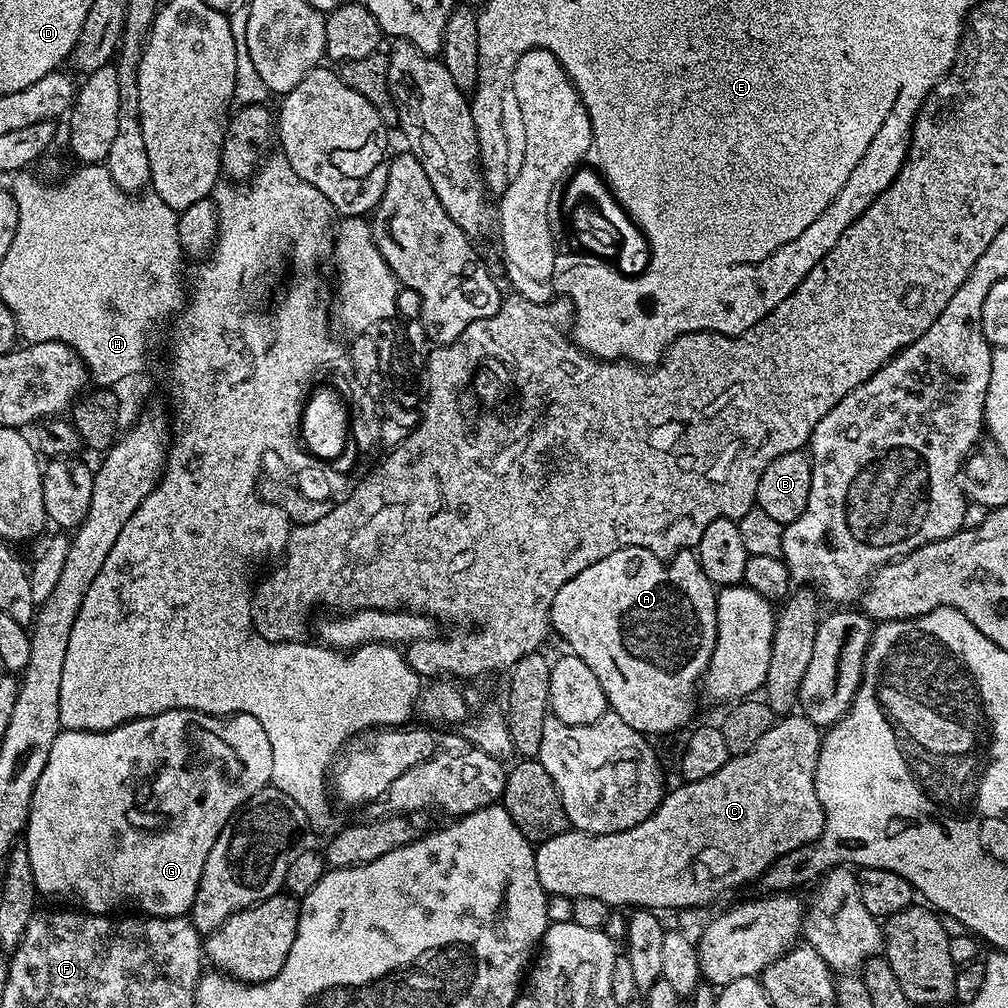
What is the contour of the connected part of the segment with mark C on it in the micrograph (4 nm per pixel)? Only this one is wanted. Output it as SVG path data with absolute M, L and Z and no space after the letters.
M788 714L777 719L762 738L746 754L732 756L724 765L722 770L710 774L710 778L701 780L690 780L681 783L681 788L676 788L667 793L664 801L657 806L654 814L638 826L630 830L621 832L611 832L601 836L593 836L591 832L578 832L569 830L558 834L554 838L543 841L535 849L536 853L536 873L538 882L544 891L551 896L567 896L575 898L578 896L589 896L590 898L602 898L609 906L624 906L620 904L633 904L631 907L636 910L661 910L660 908L700 908L703 904L712 904L719 896L724 896L727 892L732 892L735 888L740 888L743 884L748 884L751 880L759 881L764 875L764 871L778 858L790 854L790 850L798 850L807 844L813 844L824 834L824 807L818 800L818 790L816 789L816 767L818 766L818 754L820 753L820 742L822 739L821 729L803 714Z

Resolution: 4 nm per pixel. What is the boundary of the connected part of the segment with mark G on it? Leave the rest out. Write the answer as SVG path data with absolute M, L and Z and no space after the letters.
M175 708L168 710L157 716L138 716L125 724L117 724L110 730L105 732L74 732L71 730L61 730L58 738L54 738L54 746L50 746L50 758L46 758L46 766L42 770L42 774L38 778L38 782L34 786L34 794L32 795L32 805L28 811L28 827L26 829L26 847L30 854L30 870L34 874L34 882L36 883L36 891L41 897L53 896L56 900L65 900L65 905L79 906L85 912L93 914L112 914L115 908L124 908L127 904L133 904L133 909L139 910L146 916L188 916L192 910L194 902L194 894L198 890L198 882L202 878L202 870L206 866L206 858L210 854L210 850L214 846L214 842L218 838L218 834L226 826L226 822L230 817L240 810L245 802L254 794L258 794L262 789L271 785L271 770L273 769L273 751L271 750L270 741L267 738L266 730L262 730L262 722L258 722L258 718L254 718L250 714L242 714L237 716L211 716L205 712L191 712L185 708Z

